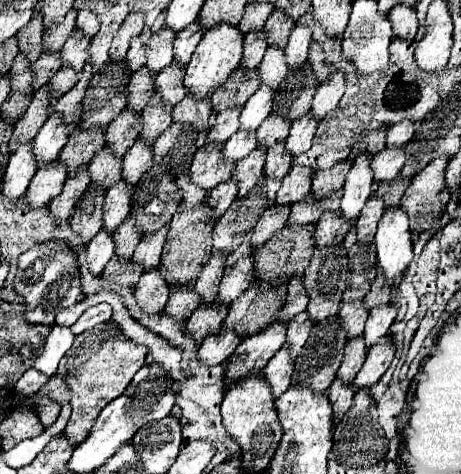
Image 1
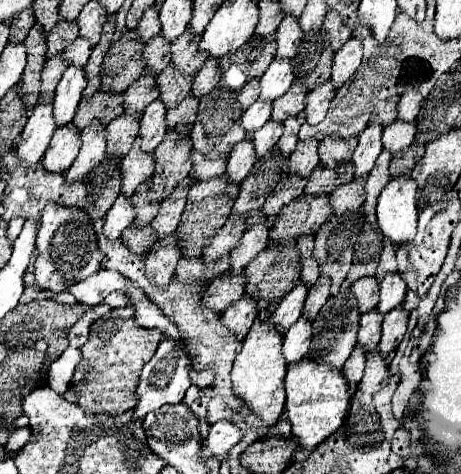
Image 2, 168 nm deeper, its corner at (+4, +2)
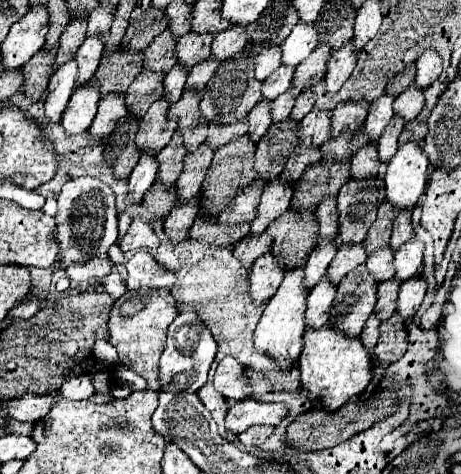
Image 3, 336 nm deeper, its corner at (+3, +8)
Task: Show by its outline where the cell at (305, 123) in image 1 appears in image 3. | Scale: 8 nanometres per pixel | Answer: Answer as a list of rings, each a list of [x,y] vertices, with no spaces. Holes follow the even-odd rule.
[[[348,41],[338,51],[332,53],[330,63],[328,63],[328,73],[326,73],[328,95],[336,93],[344,85],[344,81],[352,75],[354,67],[356,67],[356,61],[358,61],[358,51],[354,49],[352,41]]]

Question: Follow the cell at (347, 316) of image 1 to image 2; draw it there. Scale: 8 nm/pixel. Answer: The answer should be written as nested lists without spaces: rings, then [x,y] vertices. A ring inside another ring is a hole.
[[[363,277],[351,285],[351,293],[357,299],[359,313],[365,315],[377,307],[377,293],[379,293],[379,283],[375,277]]]

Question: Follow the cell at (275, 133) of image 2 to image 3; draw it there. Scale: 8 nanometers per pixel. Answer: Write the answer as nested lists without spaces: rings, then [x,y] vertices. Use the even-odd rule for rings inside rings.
[[[290,87],[286,93],[282,93],[282,97],[276,97],[272,101],[272,117],[274,117],[274,121],[282,121],[282,119],[286,119],[290,115],[298,95],[300,95],[300,89]]]

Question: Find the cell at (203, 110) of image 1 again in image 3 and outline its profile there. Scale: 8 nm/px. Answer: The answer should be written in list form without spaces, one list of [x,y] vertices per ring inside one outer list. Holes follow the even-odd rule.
[[[232,25],[230,29],[222,31],[220,35],[214,37],[214,43],[212,43],[212,55],[216,59],[226,59],[228,55],[234,55],[238,51],[244,49],[248,41],[248,33],[246,33],[246,27],[244,25]]]

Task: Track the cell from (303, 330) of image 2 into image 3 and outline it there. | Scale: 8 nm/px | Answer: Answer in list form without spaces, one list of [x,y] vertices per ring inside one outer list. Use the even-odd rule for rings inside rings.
[[[324,275],[318,285],[308,295],[308,309],[306,309],[306,327],[322,327],[330,317],[330,307],[336,299],[336,285]]]

